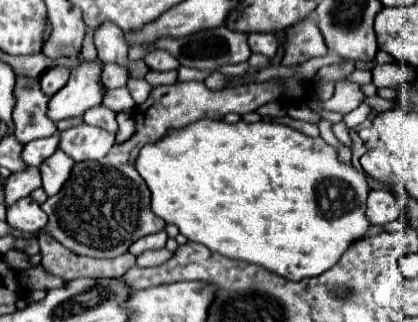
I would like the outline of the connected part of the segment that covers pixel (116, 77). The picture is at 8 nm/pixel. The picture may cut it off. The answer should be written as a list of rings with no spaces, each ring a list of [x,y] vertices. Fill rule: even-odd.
[[[105,64],[101,72],[101,82],[107,88],[123,88],[129,80],[129,74],[123,68],[117,68],[117,64]]]

